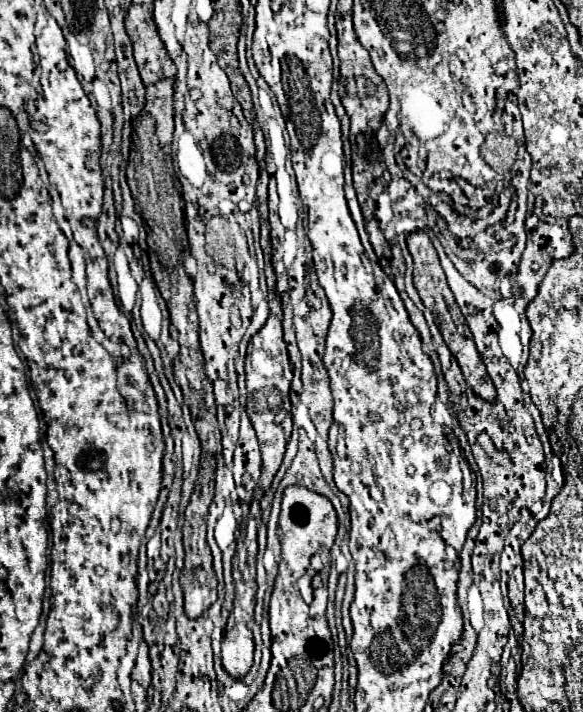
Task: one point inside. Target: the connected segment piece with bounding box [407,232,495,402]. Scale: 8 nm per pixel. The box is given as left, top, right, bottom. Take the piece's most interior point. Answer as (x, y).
(429, 279)

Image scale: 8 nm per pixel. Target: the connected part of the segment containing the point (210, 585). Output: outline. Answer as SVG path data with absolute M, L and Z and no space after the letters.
M181 574L181 586L189 618L201 616L217 598L217 578L213 574Z

